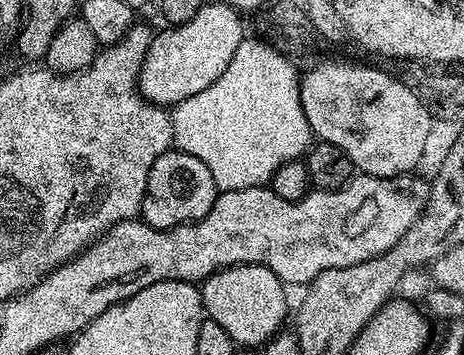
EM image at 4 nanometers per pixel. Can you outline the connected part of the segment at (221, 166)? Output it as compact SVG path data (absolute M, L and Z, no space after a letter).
M260 37L242 38L239 49L235 49L235 57L231 57L231 65L223 69L223 74L213 84L207 85L203 93L195 93L195 97L187 97L187 101L179 101L172 108L173 147L199 157L199 161L207 165L218 192L268 185L279 165L301 159L314 142L314 133L301 104L301 75L289 59L292 58L269 46Z

